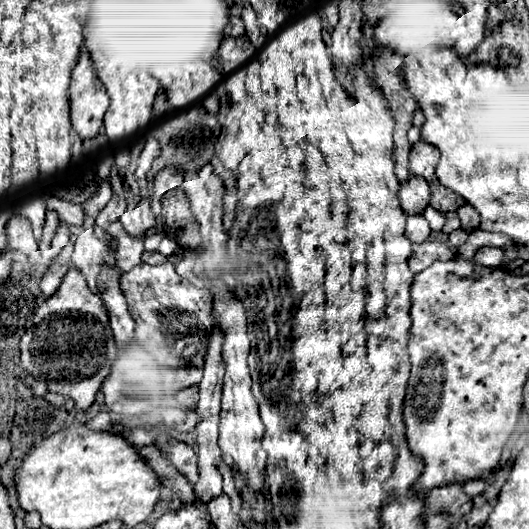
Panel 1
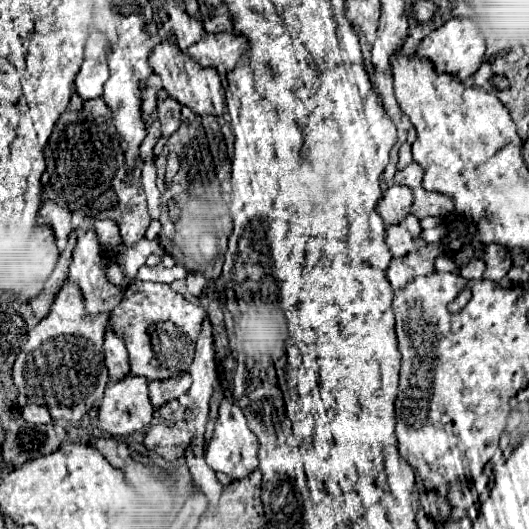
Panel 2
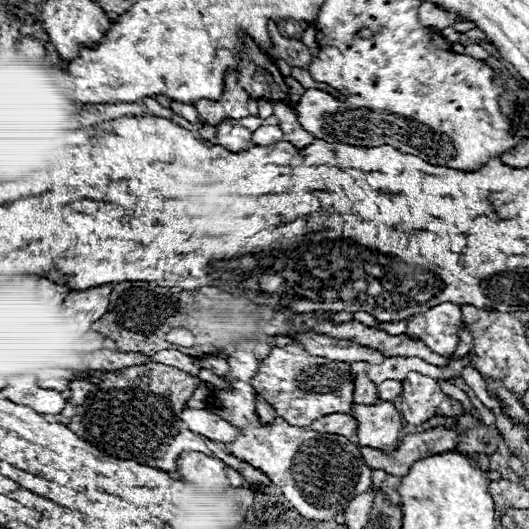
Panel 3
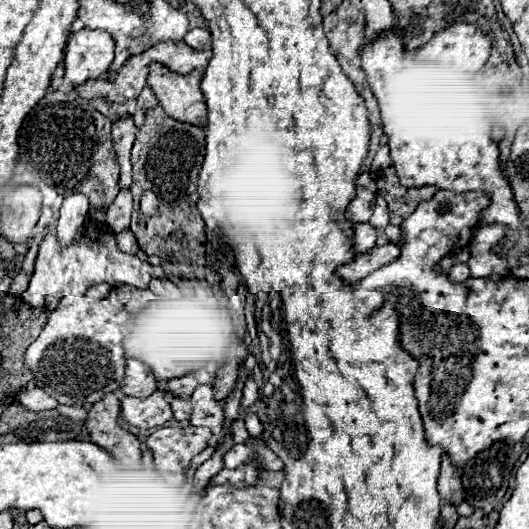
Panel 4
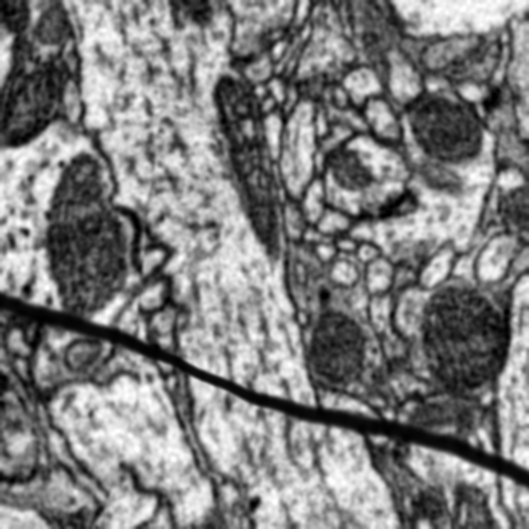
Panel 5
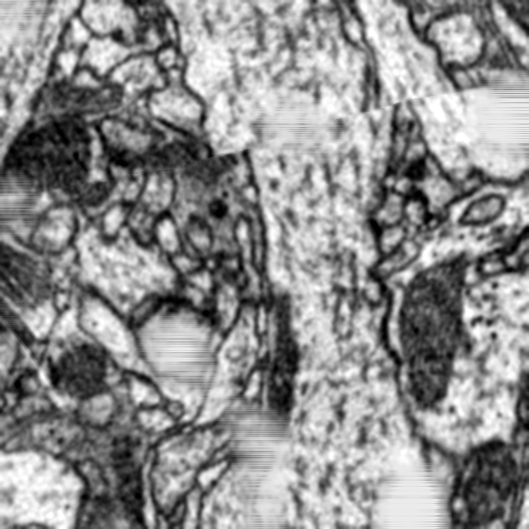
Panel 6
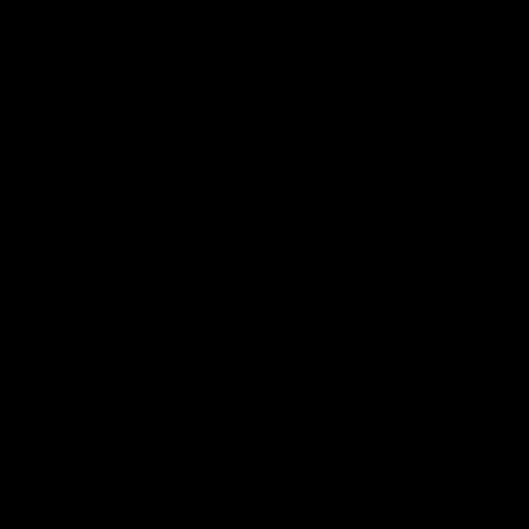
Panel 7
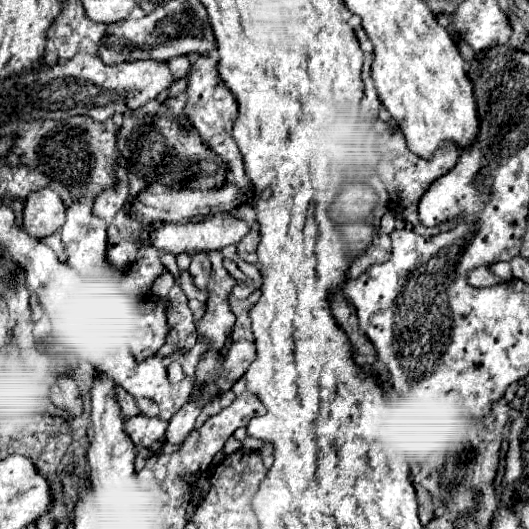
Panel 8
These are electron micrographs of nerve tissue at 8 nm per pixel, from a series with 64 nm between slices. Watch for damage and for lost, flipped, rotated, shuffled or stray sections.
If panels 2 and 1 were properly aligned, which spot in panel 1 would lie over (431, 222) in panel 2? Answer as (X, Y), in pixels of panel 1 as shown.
(444, 214)

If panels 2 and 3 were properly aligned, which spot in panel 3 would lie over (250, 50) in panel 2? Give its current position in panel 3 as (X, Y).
(61, 252)

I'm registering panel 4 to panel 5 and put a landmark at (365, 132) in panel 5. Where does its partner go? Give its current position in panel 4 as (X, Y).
(160, 377)

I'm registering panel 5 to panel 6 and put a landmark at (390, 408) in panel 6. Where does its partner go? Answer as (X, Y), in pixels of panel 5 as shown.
(120, 160)

